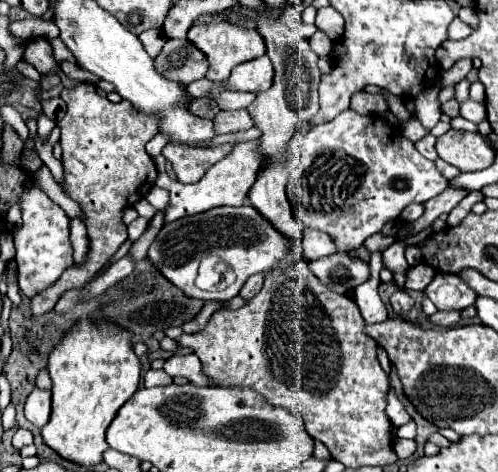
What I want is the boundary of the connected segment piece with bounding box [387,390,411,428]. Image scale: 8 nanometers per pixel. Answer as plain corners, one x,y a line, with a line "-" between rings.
391,390
389,392
389,406
387,406
387,414
389,414
389,418
391,418
391,422
399,428
399,426
403,426
403,424
407,424
407,422
411,422
411,416
405,412
405,408
403,408
403,404
397,400
397,396
395,396
395,392

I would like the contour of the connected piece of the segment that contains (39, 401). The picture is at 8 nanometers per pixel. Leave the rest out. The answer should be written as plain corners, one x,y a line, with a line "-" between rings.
35,388
25,402
25,418
41,428
43,424
47,424
49,414
51,414
51,392

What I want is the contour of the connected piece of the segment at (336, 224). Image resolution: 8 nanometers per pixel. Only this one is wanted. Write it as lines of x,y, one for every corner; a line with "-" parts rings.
345,110
331,122
311,128
305,136
303,154
291,164
287,178
287,198
291,202
295,218
305,228
315,228
333,238
337,252
351,254
363,246
363,242
379,234
381,228
397,220
401,210
411,202
427,202
447,188
447,180
435,168
431,160
421,156
413,142
401,136
397,128
387,126
381,116
361,116
353,110

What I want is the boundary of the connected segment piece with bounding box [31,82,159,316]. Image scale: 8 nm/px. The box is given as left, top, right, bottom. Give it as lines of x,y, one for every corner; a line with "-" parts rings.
77,84
75,88
63,88
63,102
67,104
63,120
57,122
61,128
63,168
65,168
65,192
73,198
87,222
91,240
91,252
83,266
67,268
61,278
51,284
43,294
31,298
33,316
43,316
53,310
63,292
87,286
103,264
117,252
127,240
127,226
121,222
125,206
133,206
137,200
153,188
157,170
151,156
145,152
145,144
159,132
157,119
151,114
139,112
128,100
113,103
97,94
95,84

